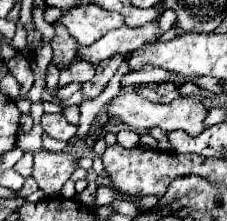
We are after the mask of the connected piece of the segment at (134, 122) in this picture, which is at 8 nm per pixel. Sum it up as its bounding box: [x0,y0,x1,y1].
[109,92,209,136]

